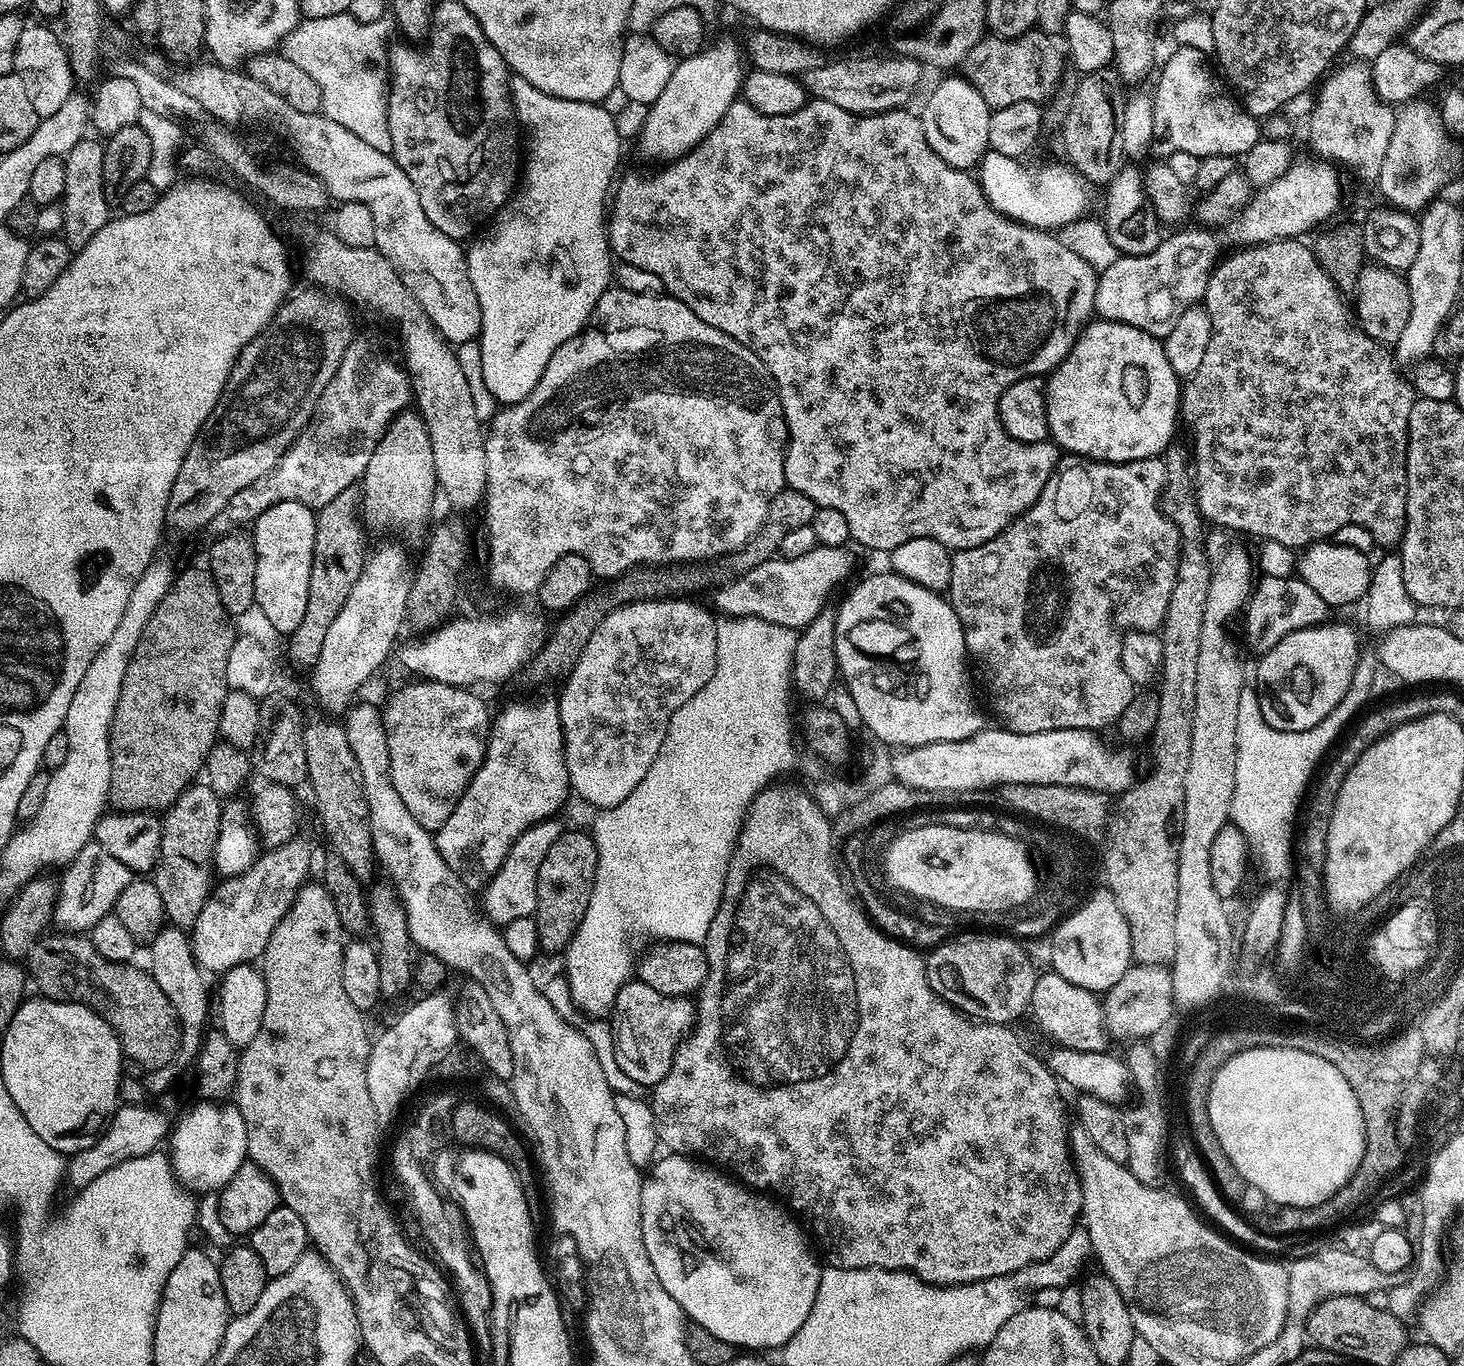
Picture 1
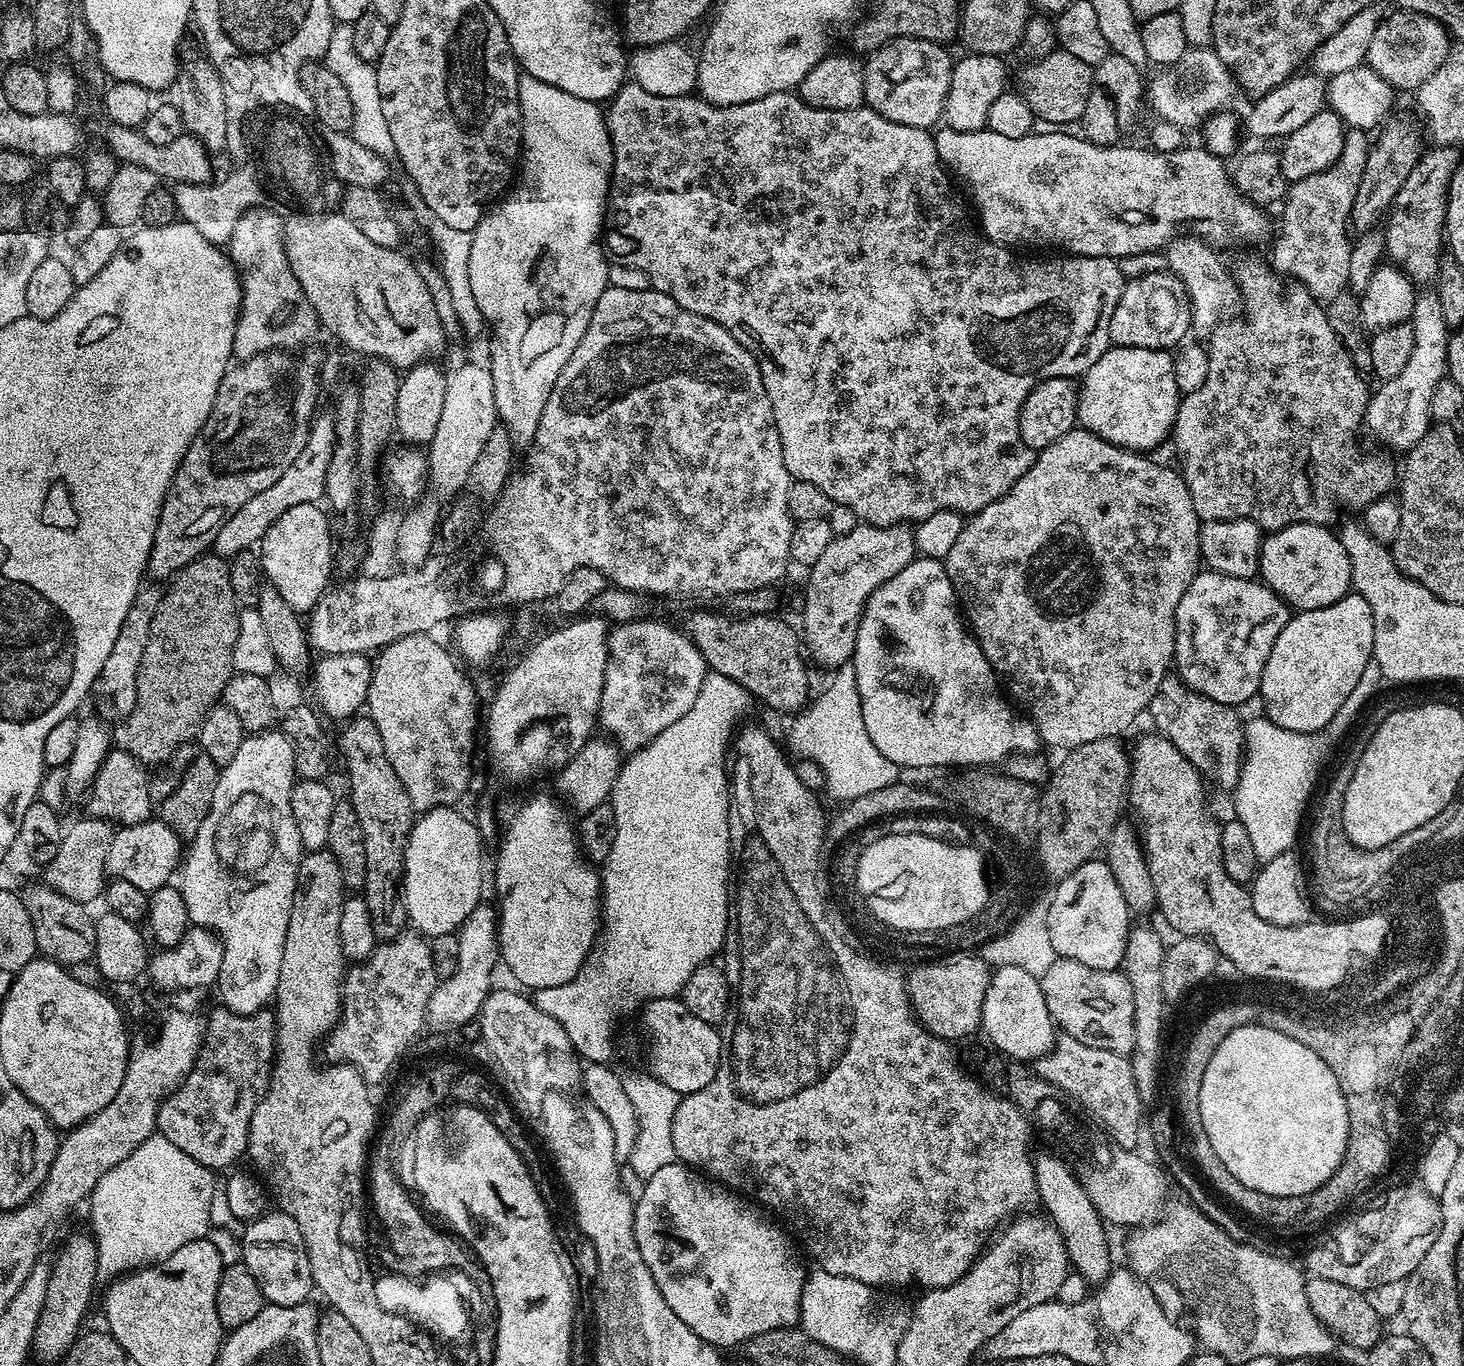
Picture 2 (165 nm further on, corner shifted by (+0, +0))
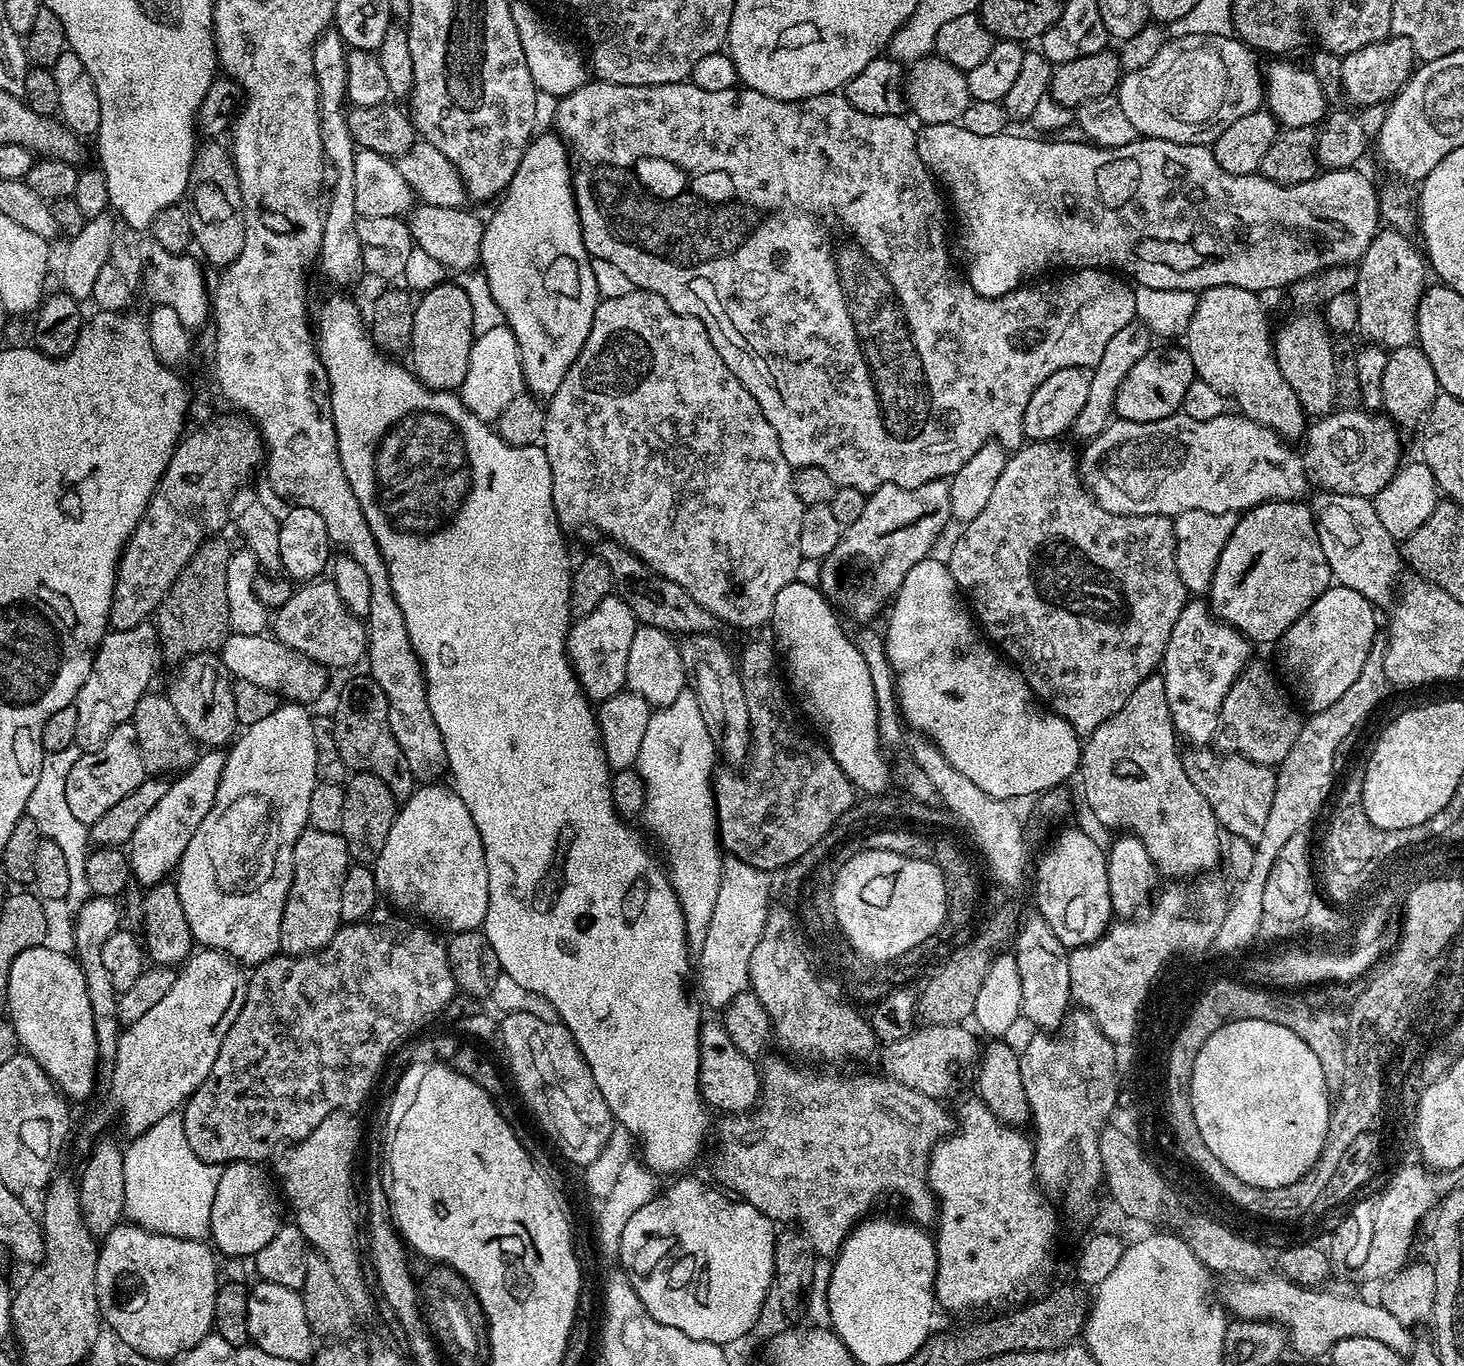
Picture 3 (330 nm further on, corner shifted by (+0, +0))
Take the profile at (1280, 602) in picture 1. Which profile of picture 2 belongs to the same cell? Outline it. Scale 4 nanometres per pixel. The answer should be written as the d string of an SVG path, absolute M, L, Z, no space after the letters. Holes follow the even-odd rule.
M1201 570L1186 586L1182 602L1178 602L1176 611L1176 654L1174 672L1181 683L1218 704L1239 706L1248 700L1244 693L1244 684L1259 685L1266 658L1278 642L1278 634L1294 615L1293 609L1274 590L1270 590L1259 579L1234 578L1211 570Z

